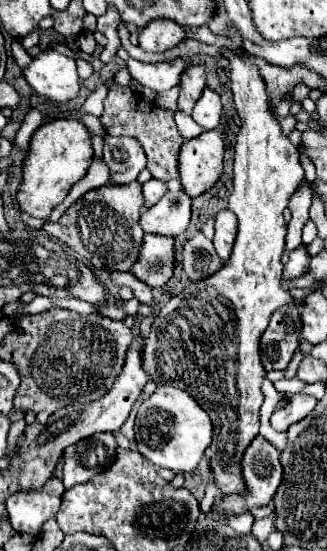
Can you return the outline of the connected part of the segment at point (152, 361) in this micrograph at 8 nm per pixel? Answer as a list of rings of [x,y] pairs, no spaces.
[[[226,53],[232,65],[232,93],[236,111],[242,119],[240,133],[236,137],[234,147],[234,191],[230,195],[228,209],[238,217],[238,237],[232,249],[230,259],[216,271],[212,277],[200,279],[196,283],[188,283],[180,293],[172,295],[168,303],[154,315],[154,323],[150,333],[144,337],[142,347],[142,367],[146,375],[156,385],[170,385],[182,391],[188,391],[202,409],[212,419],[214,439],[210,445],[210,477],[220,489],[222,495],[240,495],[240,475],[242,475],[242,455],[252,439],[258,435],[260,419],[258,411],[264,403],[262,395],[262,379],[264,369],[258,357],[258,341],[270,323],[270,315],[278,305],[292,303],[288,291],[280,287],[282,277],[282,253],[284,253],[284,237],[286,223],[282,211],[288,205],[288,199],[304,179],[304,169],[300,165],[298,149],[290,143],[288,137],[282,135],[278,121],[274,119],[268,97],[262,85],[262,77],[258,77],[258,69],[250,65],[250,61],[236,57],[234,53]]]

